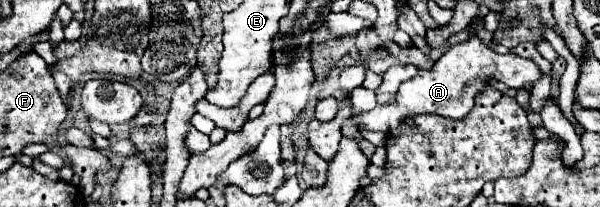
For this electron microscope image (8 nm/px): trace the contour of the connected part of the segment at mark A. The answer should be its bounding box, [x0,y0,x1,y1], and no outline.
[348,17,540,133]

